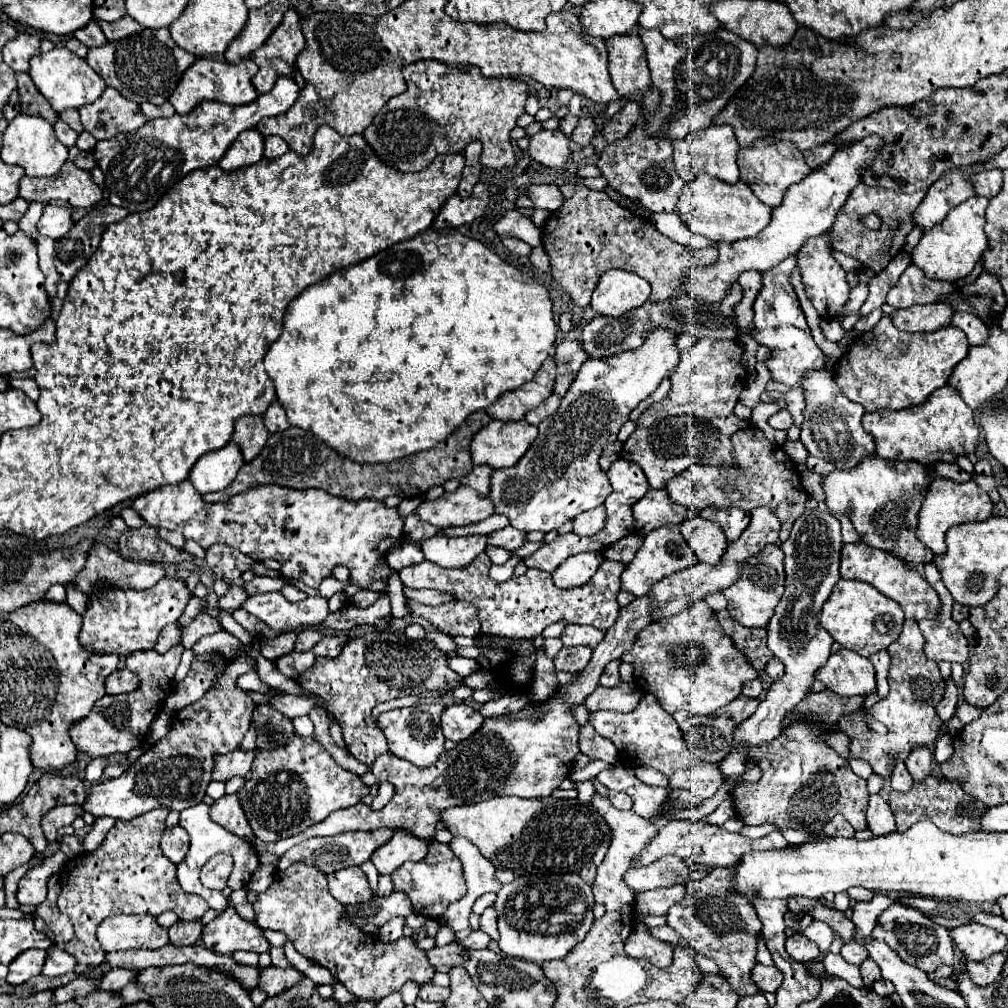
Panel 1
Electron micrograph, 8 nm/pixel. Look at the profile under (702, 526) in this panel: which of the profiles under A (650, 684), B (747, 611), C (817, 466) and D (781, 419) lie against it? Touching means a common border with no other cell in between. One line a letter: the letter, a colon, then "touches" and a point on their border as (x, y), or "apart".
A: apart
B: apart
C: apart
D: apart

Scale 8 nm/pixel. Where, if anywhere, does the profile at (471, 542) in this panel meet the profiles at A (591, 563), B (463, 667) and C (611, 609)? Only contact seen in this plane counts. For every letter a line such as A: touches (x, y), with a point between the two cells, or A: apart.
A: apart
B: apart
C: touches (451, 567)

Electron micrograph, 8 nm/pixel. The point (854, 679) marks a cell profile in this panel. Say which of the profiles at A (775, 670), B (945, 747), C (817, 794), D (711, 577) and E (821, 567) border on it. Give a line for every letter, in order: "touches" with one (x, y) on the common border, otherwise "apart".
A: apart
B: apart
C: touches (844, 696)
D: apart
E: touches (821, 666)

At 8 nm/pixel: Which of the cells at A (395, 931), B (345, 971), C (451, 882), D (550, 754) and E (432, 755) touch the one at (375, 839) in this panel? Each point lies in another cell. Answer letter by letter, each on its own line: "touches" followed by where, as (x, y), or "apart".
A: apart
B: touches (305, 864)
C: apart
D: touches (336, 834)
E: apart

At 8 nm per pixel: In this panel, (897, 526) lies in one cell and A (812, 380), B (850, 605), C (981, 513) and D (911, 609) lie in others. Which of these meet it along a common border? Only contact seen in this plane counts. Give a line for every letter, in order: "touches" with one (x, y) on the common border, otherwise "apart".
A: touches (856, 464)
B: apart
C: touches (917, 521)
D: touches (886, 552)

